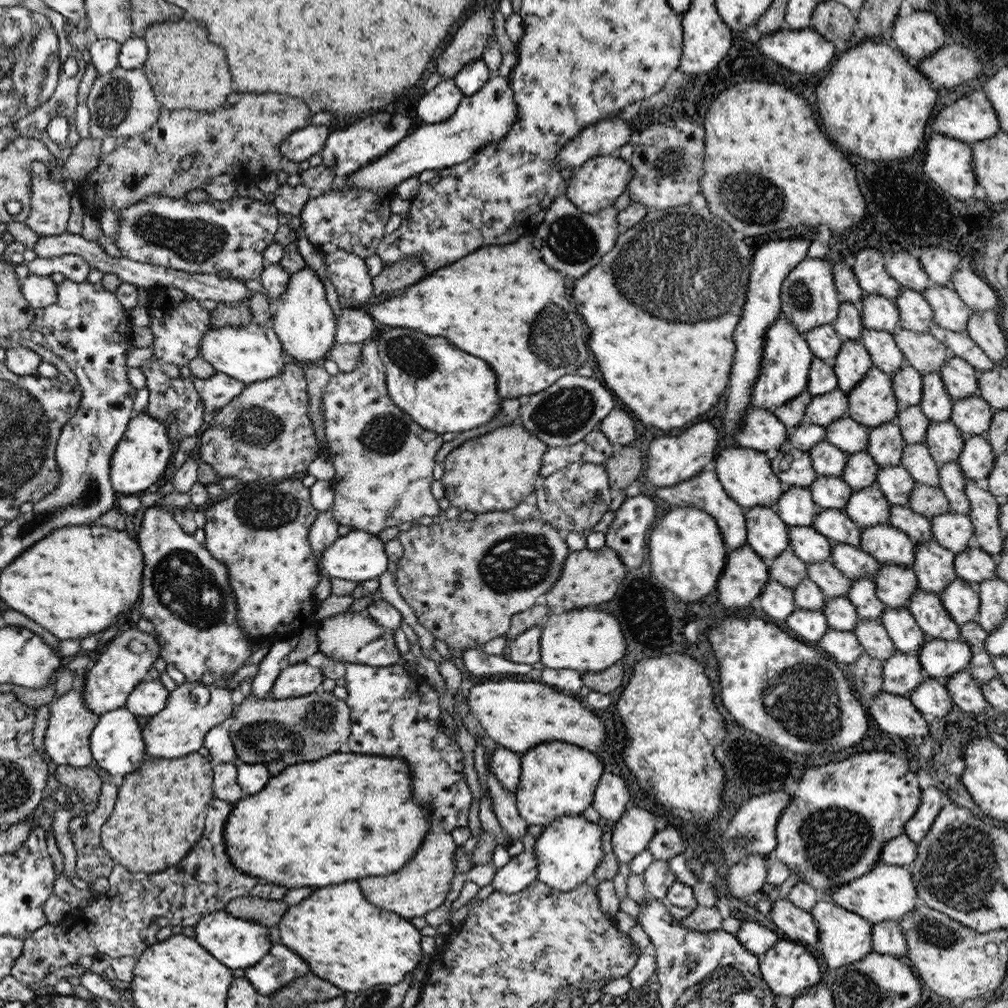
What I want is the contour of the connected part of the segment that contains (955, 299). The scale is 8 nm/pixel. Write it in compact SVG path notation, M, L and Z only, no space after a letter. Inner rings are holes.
M931 284L921 290L921 296L929 303L939 328L966 334L965 324L971 312L952 288Z

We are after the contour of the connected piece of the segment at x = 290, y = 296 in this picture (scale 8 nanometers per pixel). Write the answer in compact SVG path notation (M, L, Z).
M301 268L289 275L285 291L275 299L270 326L278 336L283 352L297 364L322 361L334 345L336 322L325 299L321 278L311 268Z

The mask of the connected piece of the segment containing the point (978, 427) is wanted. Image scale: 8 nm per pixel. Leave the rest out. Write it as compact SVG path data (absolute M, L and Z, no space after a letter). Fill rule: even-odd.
M978 394L967 396L965 400L952 400L950 421L963 436L985 436L991 416L992 408Z

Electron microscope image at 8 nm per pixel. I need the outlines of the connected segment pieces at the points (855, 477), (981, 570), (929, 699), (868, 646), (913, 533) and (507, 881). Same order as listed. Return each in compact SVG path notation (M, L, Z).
M866 452L847 454L847 464L845 464L840 478L852 490L861 490L861 488L867 488L875 483L878 468L879 466Z
M970 545L965 552L955 554L953 569L959 579L970 586L975 587L981 580L995 578L995 562L992 556L979 549L976 545Z
M925 677L917 688L907 696L910 704L923 718L943 718L953 706L951 698L943 685Z
M858 618L853 633L857 642L863 647L864 653L871 658L883 661L895 654L895 645L879 621L869 622Z
M889 506L887 523L893 528L901 530L903 534L907 535L913 542L917 542L917 544L932 540L931 521L927 517L913 512L908 507Z
M523 854L510 857L508 862L497 868L491 880L491 888L501 894L515 894L527 888L537 876L535 858L523 858Z

